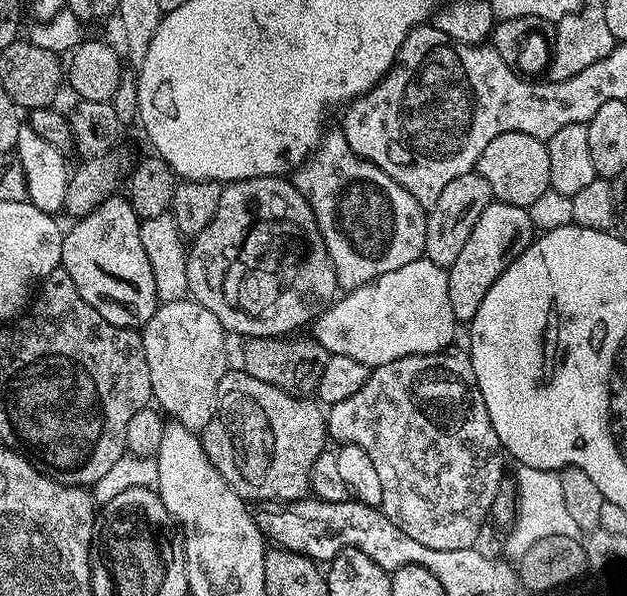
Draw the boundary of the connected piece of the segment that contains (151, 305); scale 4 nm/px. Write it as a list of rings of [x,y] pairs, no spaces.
[[[112,194],[73,226],[64,233],[61,262],[83,302],[99,310],[109,324],[140,329],[153,317],[159,301],[155,274],[151,274],[151,262],[143,251],[143,238],[139,238],[141,220],[128,199]]]

